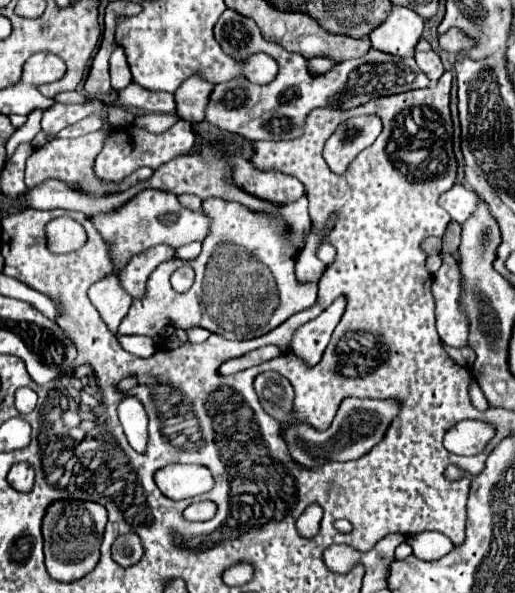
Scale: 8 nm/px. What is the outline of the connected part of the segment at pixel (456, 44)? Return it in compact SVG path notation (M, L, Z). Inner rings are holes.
M451 29L451 33L441 35L441 37L439 37L439 43L441 43L441 47L443 47L445 51L449 51L449 53L459 53L461 49L473 45L471 39L465 39L465 35L459 33L457 29Z

